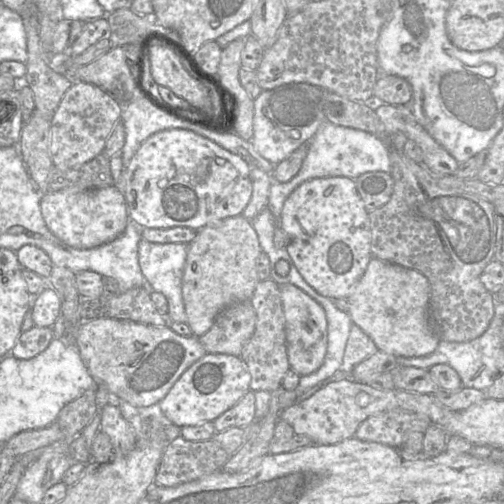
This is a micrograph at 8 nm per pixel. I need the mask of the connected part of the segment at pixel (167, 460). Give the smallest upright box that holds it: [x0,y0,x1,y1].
[155,436,230,487]

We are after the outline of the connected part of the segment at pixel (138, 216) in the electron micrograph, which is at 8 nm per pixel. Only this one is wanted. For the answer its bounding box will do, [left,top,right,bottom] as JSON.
[115,129,252,230]

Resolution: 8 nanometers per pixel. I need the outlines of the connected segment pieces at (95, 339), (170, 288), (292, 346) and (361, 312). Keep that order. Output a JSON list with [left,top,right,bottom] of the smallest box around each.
[[73,318,206,412],[138,239,187,323],[278,284,327,376],[347,257,440,357]]

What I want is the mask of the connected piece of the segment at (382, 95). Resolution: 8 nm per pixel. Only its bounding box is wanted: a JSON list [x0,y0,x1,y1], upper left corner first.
[363,75,412,110]

